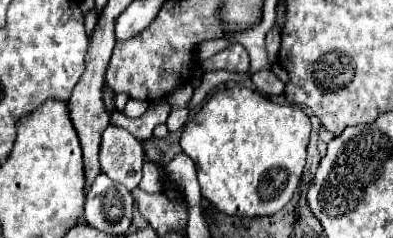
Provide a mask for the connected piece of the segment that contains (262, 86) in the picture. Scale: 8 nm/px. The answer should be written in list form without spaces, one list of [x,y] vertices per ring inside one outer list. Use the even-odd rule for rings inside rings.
[[[257,71],[257,89],[269,97],[281,95],[285,85],[273,75],[273,71]]]

